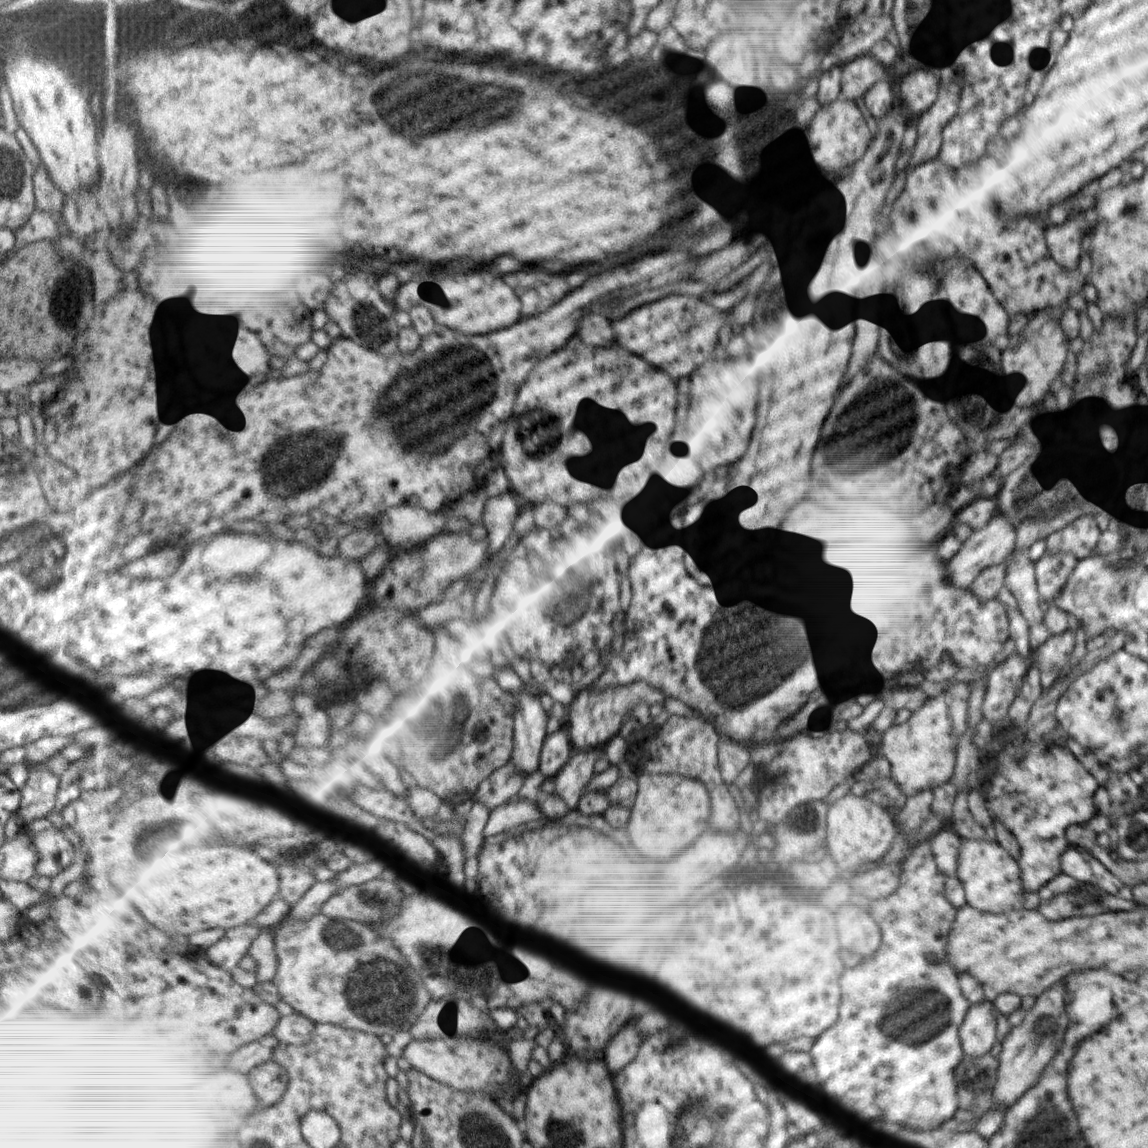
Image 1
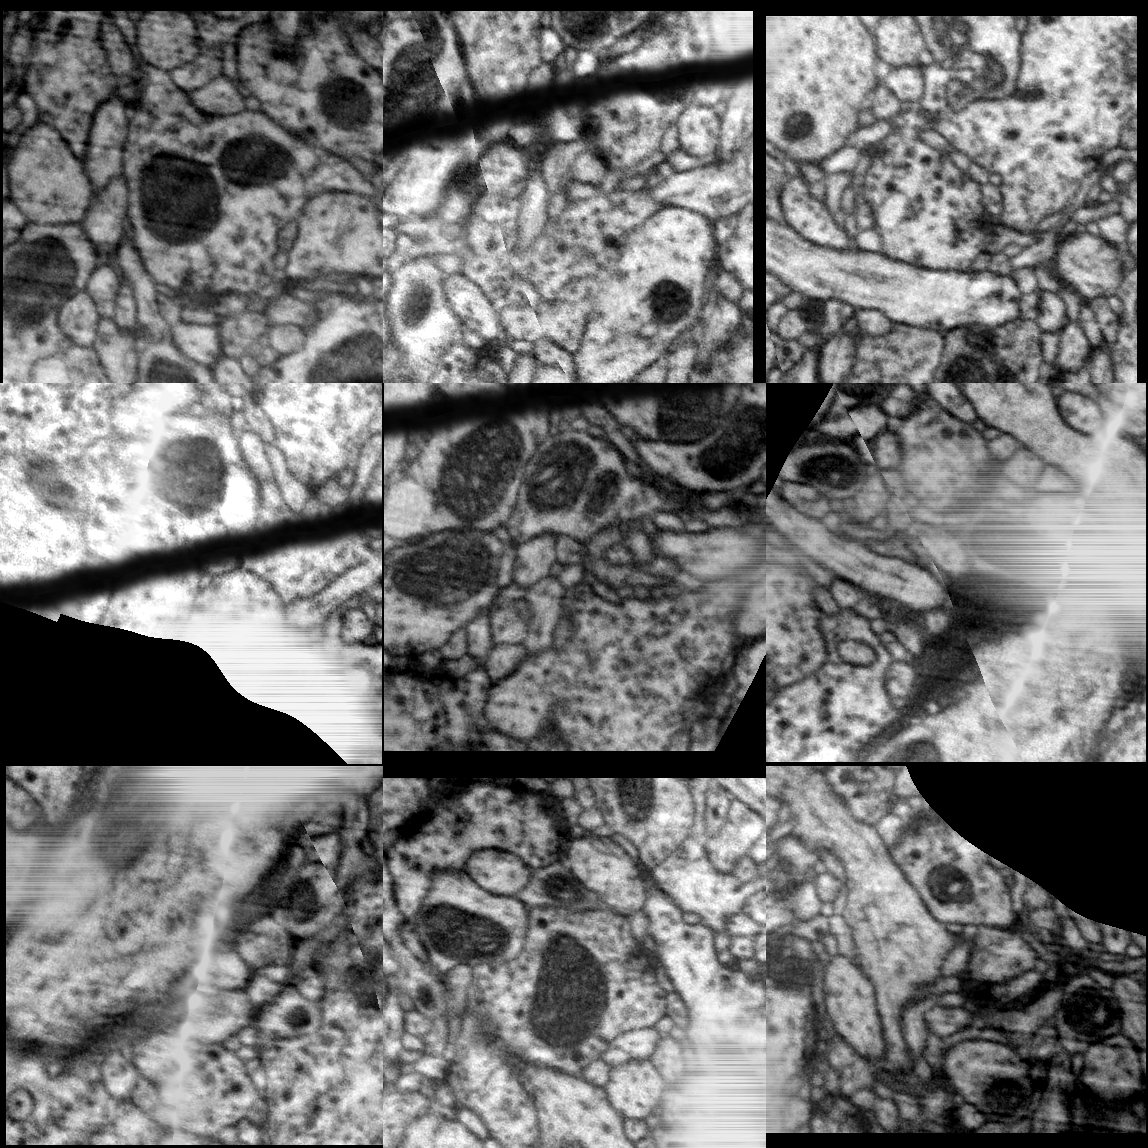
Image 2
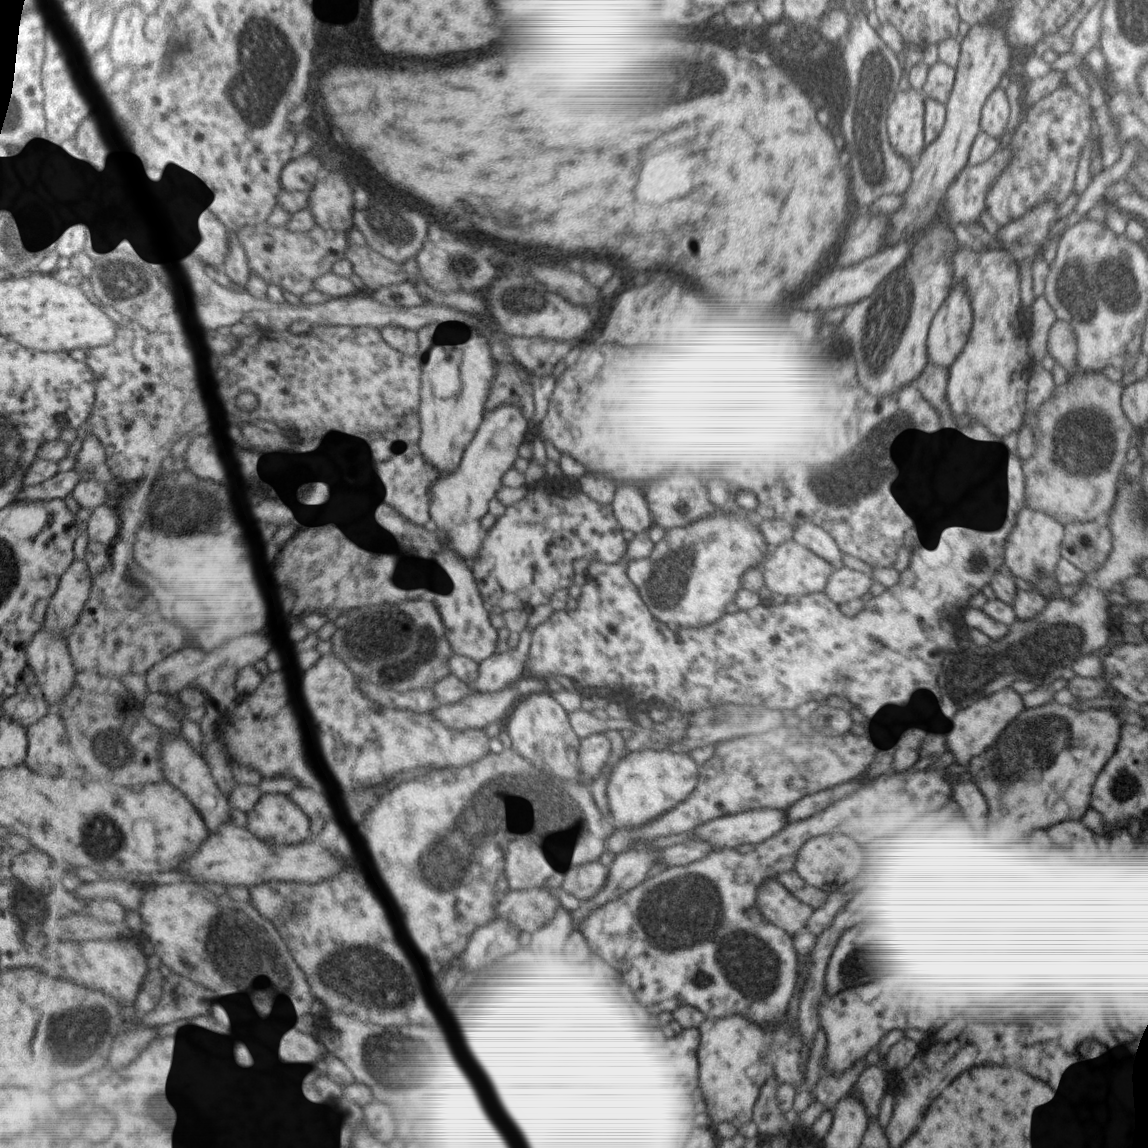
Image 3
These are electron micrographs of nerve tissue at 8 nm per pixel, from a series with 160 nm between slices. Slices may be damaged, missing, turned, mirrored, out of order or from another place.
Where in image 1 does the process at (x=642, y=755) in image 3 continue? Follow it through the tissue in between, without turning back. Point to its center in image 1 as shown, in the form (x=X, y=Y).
(x=667, y=816)

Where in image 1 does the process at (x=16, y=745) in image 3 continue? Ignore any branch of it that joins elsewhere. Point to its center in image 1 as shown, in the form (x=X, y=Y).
(x=14, y=862)

